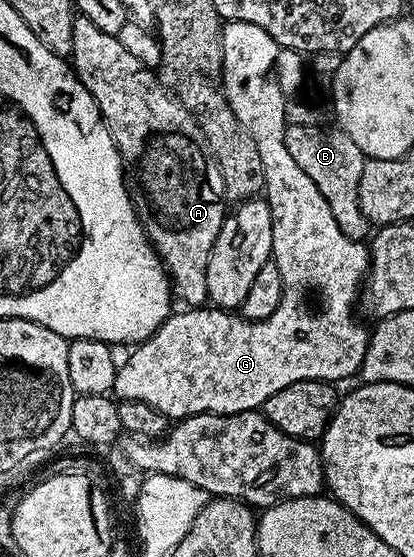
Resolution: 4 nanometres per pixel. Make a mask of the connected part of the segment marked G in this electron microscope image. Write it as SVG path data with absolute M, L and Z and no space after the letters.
M242 21L224 22L221 46L221 72L229 106L235 111L239 123L245 125L251 139L255 139L259 160L263 163L263 200L269 204L273 220L271 259L279 267L279 275L283 275L283 299L279 299L275 315L266 321L247 321L240 315L216 307L189 307L184 310L186 313L174 312L146 341L130 352L134 353L126 361L120 362L112 392L121 401L147 403L147 407L155 407L170 419L196 413L251 413L260 410L275 391L283 391L283 387L291 387L291 383L338 383L348 377L356 378L369 346L370 330L364 329L353 314L353 304L359 301L371 268L369 251L365 241L352 241L339 231L339 223L335 223L327 199L319 195L319 187L311 183L303 167L295 163L291 151L287 151L285 131L289 114L287 93L277 78L279 47L263 27Z

